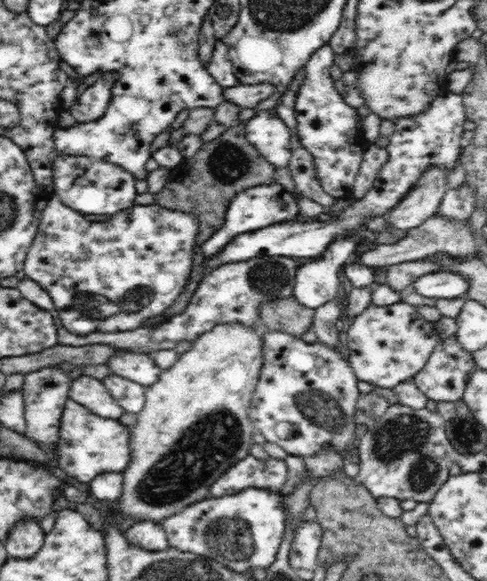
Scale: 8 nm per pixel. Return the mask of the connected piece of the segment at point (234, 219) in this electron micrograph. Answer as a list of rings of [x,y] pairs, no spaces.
[[[278,182],[270,184],[256,185],[241,190],[234,198],[229,199],[227,215],[223,225],[205,241],[202,245],[202,252],[206,258],[215,258],[225,249],[227,243],[231,243],[237,235],[249,233],[275,225],[275,223],[287,223],[287,221],[296,221],[299,214],[297,202],[293,196],[287,192]]]

